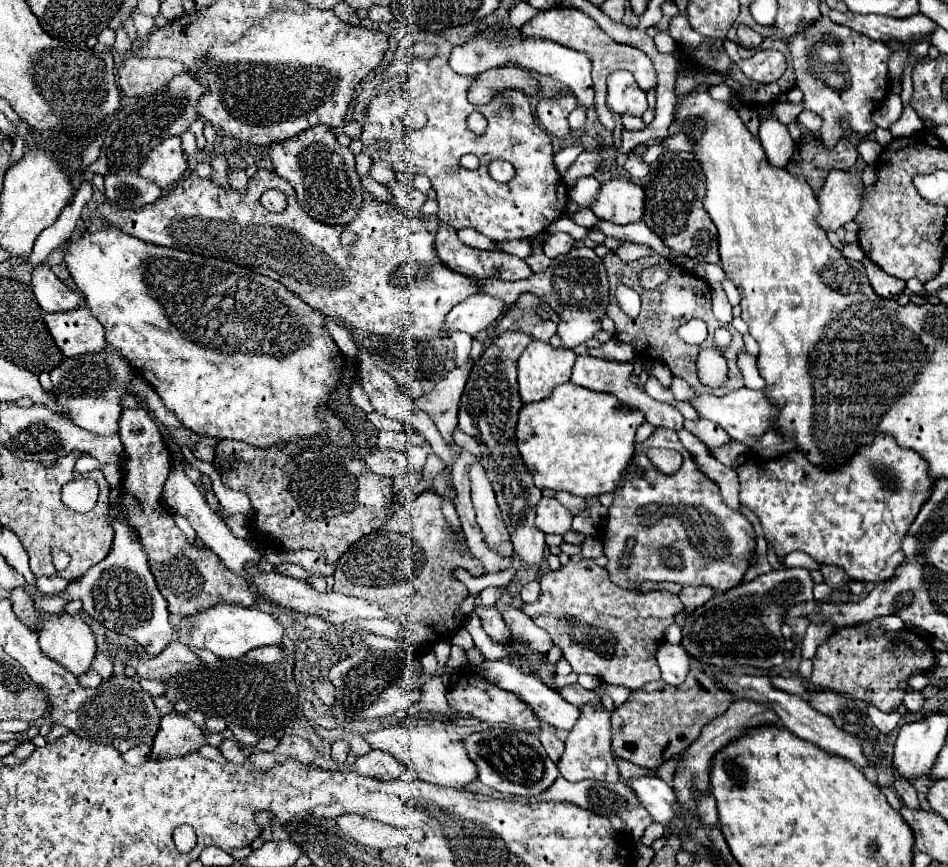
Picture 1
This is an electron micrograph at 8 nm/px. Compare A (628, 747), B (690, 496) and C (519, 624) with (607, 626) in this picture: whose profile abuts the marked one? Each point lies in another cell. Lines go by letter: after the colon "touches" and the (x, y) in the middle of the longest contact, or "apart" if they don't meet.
A: touches (646, 682)
B: touches (615, 583)
C: touches (538, 625)

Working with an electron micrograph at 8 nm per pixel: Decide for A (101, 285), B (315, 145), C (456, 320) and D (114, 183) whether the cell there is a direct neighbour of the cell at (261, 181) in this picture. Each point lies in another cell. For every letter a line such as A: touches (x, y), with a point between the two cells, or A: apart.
A: touches (220, 259)
B: touches (305, 211)
C: touches (453, 307)
D: touches (132, 208)

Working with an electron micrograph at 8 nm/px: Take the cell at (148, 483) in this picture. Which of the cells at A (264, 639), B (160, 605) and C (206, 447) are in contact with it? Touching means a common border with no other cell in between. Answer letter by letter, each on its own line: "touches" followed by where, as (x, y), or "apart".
A: touches (215, 605)
B: touches (147, 562)
C: apart

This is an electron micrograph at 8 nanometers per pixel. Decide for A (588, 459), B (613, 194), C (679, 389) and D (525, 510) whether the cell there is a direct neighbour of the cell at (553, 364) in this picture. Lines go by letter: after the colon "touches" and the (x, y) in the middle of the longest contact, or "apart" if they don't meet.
A: touches (549, 395)
B: apart
C: apart
D: touches (517, 373)

